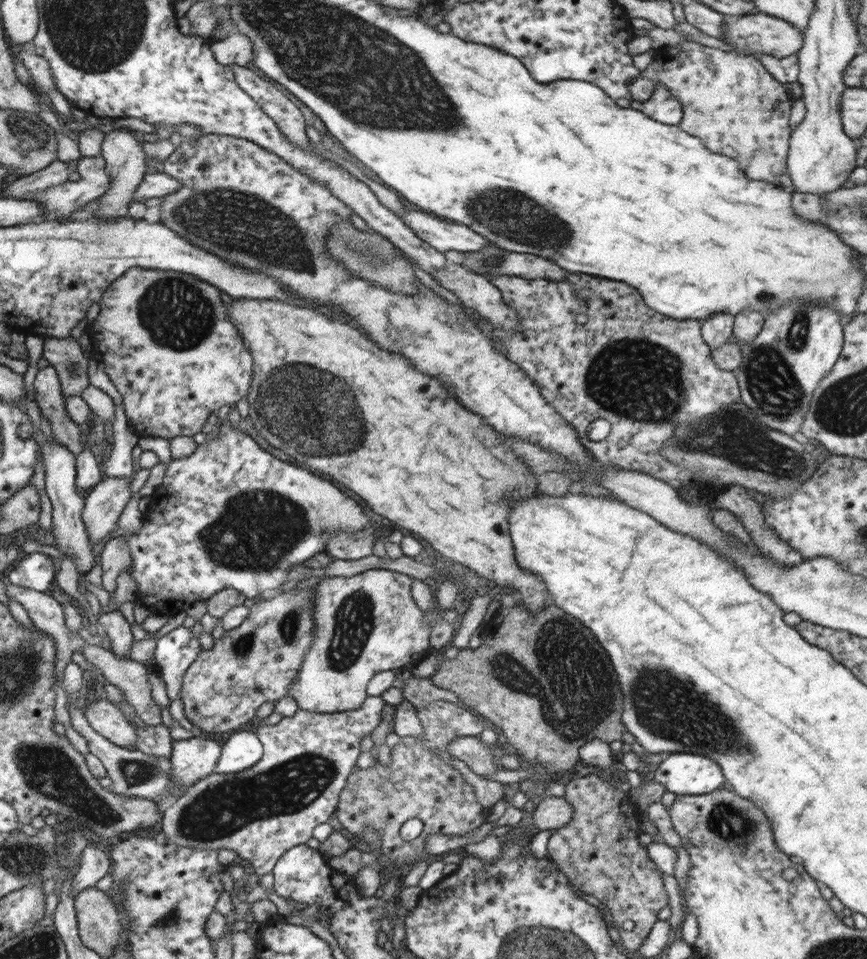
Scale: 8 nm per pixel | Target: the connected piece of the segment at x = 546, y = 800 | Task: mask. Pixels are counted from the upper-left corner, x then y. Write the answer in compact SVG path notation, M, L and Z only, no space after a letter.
M544 795L532 814L533 826L540 830L556 830L566 826L571 820L574 809L566 797Z

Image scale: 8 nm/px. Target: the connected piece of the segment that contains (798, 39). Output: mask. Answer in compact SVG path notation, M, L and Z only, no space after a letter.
M764 13L744 15L733 22L726 20L723 25L724 34L721 40L735 48L738 53L761 52L776 58L784 58L797 53L802 48L804 32L798 31L794 24Z

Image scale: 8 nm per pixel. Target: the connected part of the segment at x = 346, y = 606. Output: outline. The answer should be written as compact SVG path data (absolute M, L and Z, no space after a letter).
M376 568L368 569L350 577L326 577L315 585L313 588L315 590L313 594L313 624L315 624L315 627L313 628L312 644L305 652L297 676L291 682L289 688L290 696L298 703L299 709L312 713L354 711L360 708L361 704L366 700L366 686L368 686L368 682L375 674L384 672L384 670L394 671L397 668L412 669L426 654L430 653L430 648L432 647L430 645L430 632L432 628L422 621L423 611L416 605L412 597L412 583L413 578L409 575Z

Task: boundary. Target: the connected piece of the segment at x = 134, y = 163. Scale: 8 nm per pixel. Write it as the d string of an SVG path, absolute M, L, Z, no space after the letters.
M118 129L108 133L101 141L101 155L105 158L105 169L111 178L109 189L101 196L99 210L95 212L94 218L119 219L128 217L128 207L132 203L135 188L143 182L143 178L148 174L147 154L142 150L140 142L134 138L134 134L129 129Z

